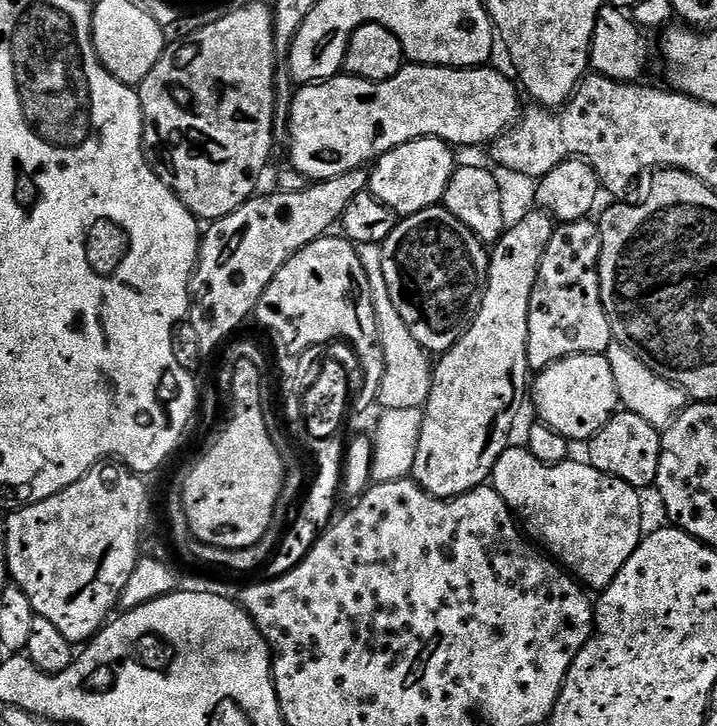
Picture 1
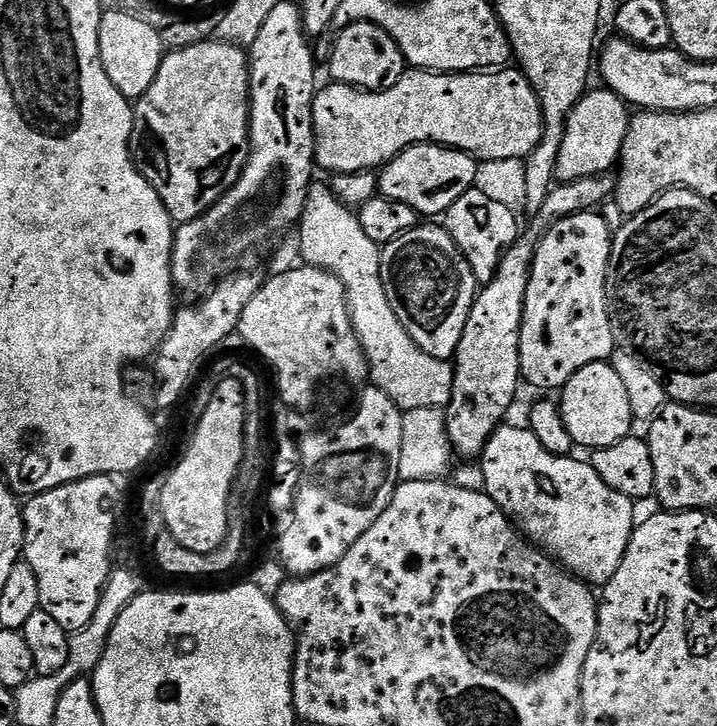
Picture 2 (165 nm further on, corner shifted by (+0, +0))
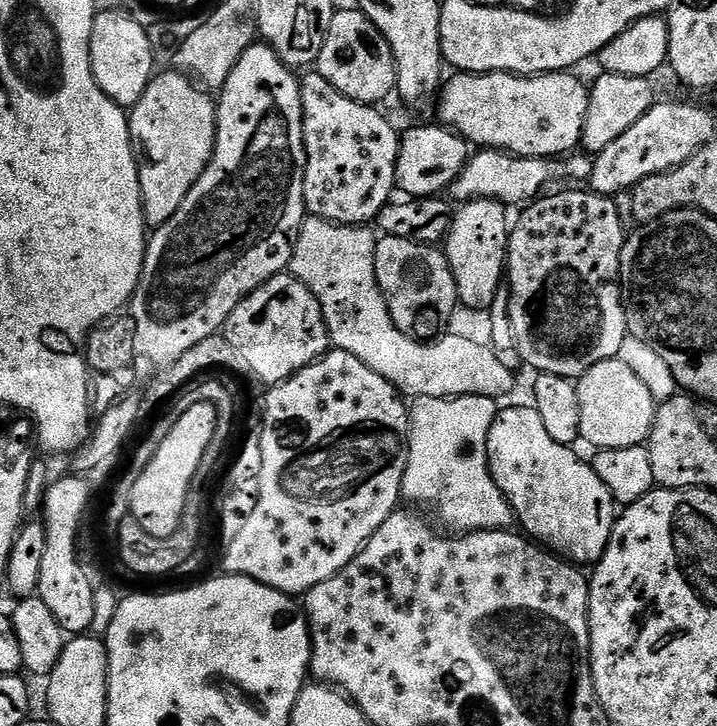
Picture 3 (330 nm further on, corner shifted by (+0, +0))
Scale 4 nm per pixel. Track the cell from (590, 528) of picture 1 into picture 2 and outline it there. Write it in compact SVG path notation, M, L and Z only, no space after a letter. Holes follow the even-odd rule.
M505 423L503 426L493 432L488 444L484 447L482 455L479 457L478 466L482 470L482 478L484 479L483 491L488 493L490 498L494 498L494 502L505 512L509 520L516 525L517 529L531 543L539 546L543 551L547 552L553 560L559 562L563 567L567 568L573 576L579 576L581 580L592 586L603 586L608 583L610 578L614 578L614 574L618 570L618 566L622 566L622 558L628 549L628 543L632 537L632 530L638 523L638 515L634 509L634 502L629 496L618 494L618 490L612 490L610 486L606 486L606 482L602 482L602 478L598 478L598 474L592 469L591 463L583 464L574 461L566 456L555 456L546 450L546 446L542 446L542 442L538 442L538 438L534 438L531 428L521 426L515 428L514 425Z

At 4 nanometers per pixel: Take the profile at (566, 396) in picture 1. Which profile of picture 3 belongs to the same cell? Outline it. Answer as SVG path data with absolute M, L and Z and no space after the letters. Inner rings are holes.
M617 358L590 366L590 370L586 370L583 376L576 380L576 389L578 390L580 437L592 442L599 450L641 446L647 441L654 426L658 402L650 394L650 390L646 390L645 384L638 378L638 374L634 374L634 370L630 370L630 366L626 366L626 362Z

